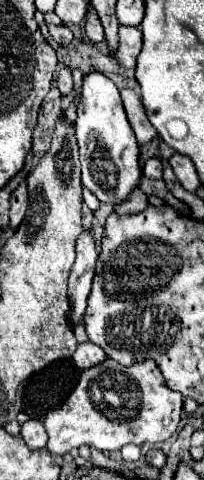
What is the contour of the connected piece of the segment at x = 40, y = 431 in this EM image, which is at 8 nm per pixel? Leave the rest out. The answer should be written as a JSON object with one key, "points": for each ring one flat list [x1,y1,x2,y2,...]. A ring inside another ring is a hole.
{"points":[[28,420,22,424,22,430,20,430,20,436,24,438,24,442,36,450,36,448,44,448,46,444,46,430,42,426,40,420]]}

